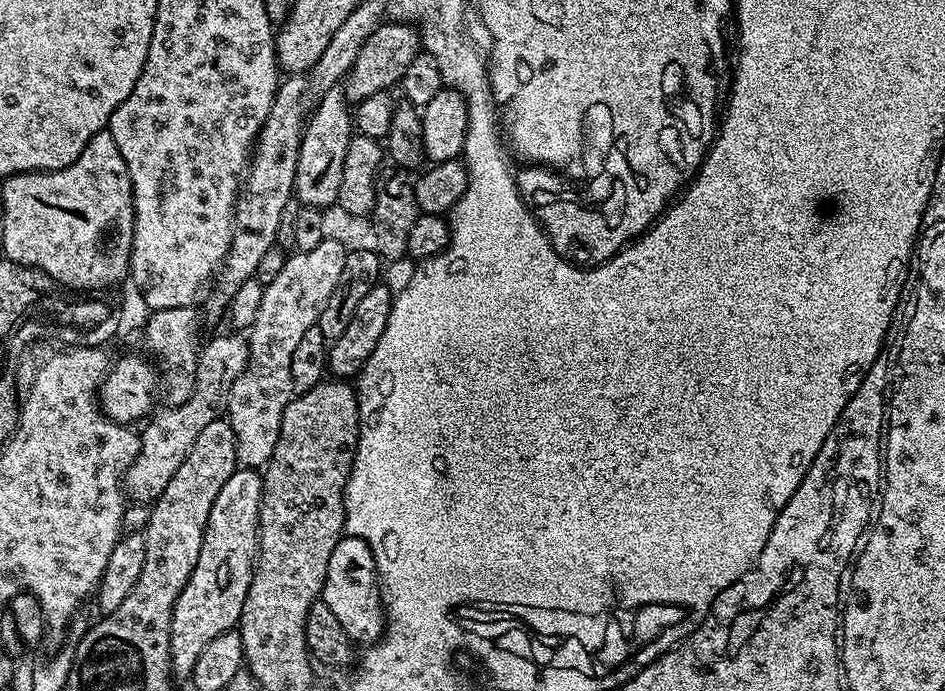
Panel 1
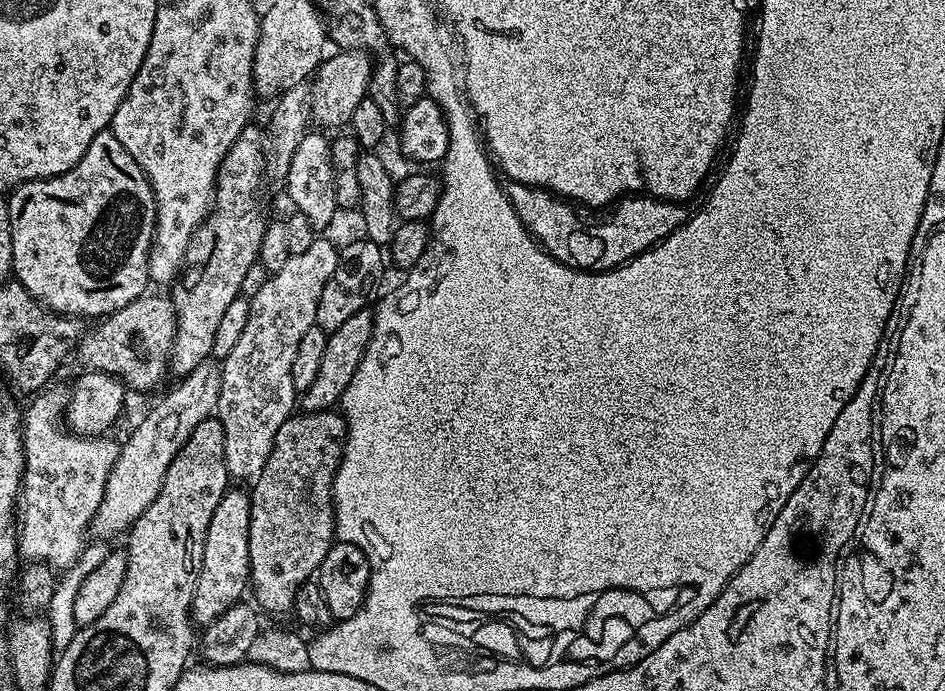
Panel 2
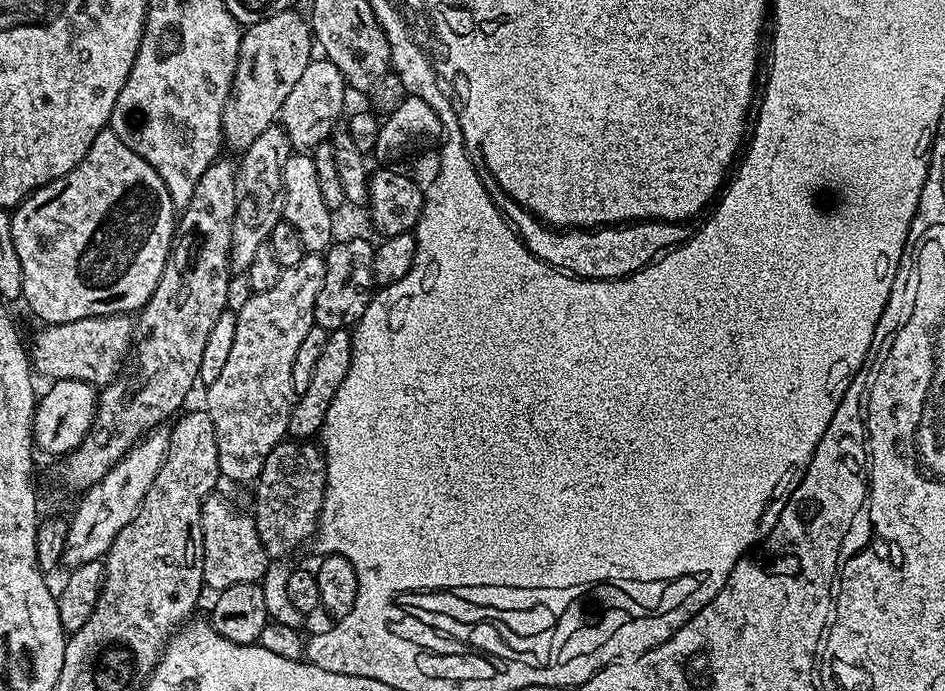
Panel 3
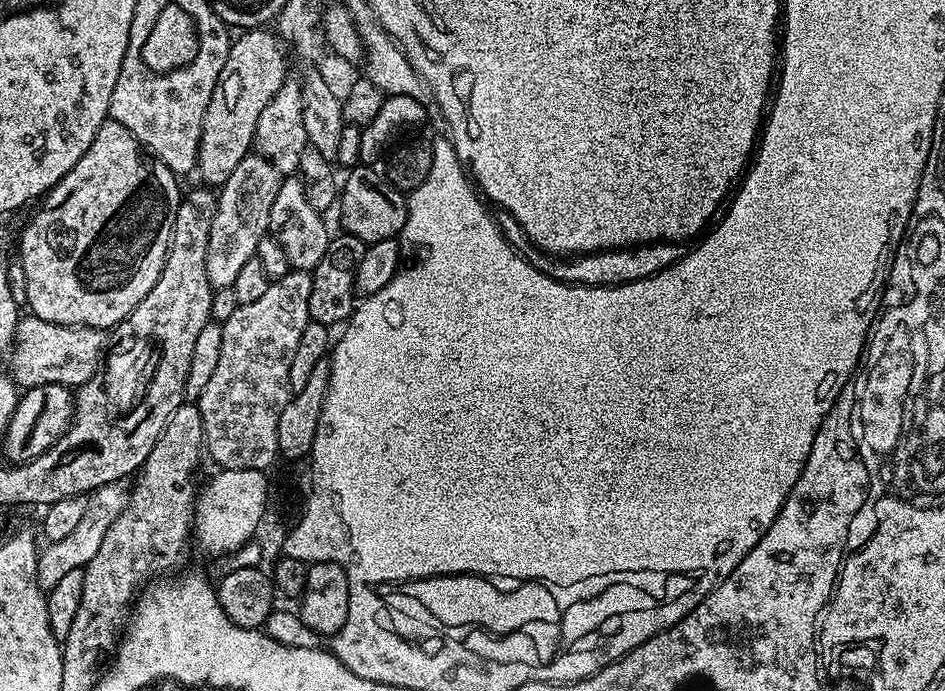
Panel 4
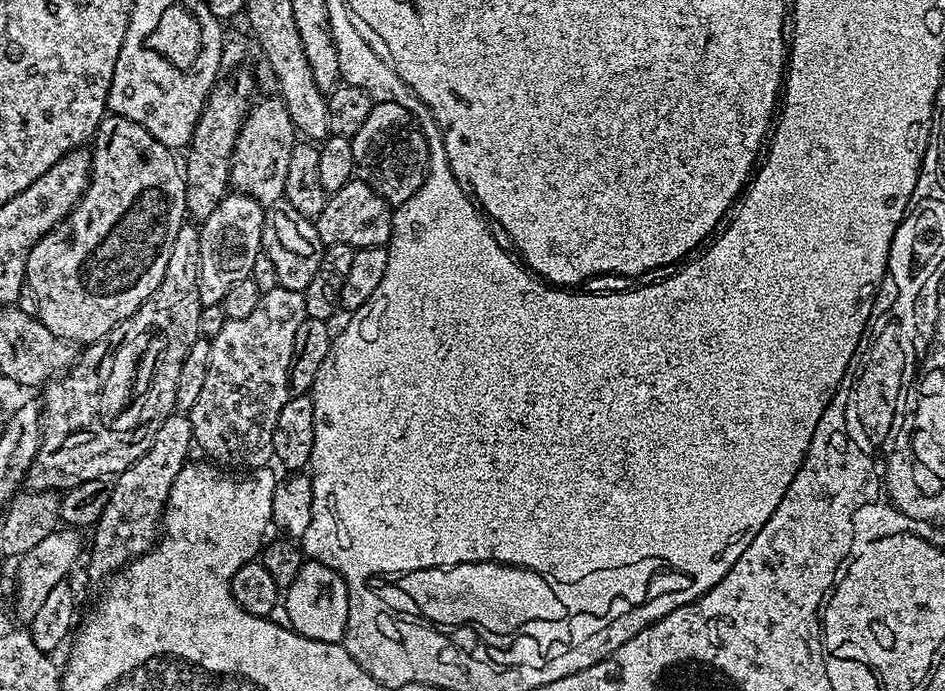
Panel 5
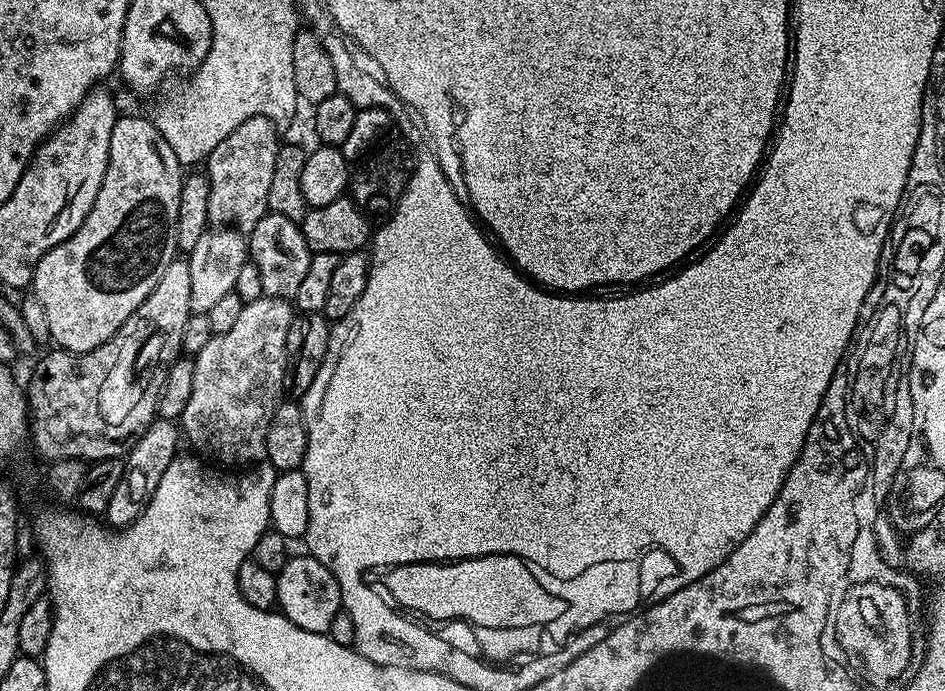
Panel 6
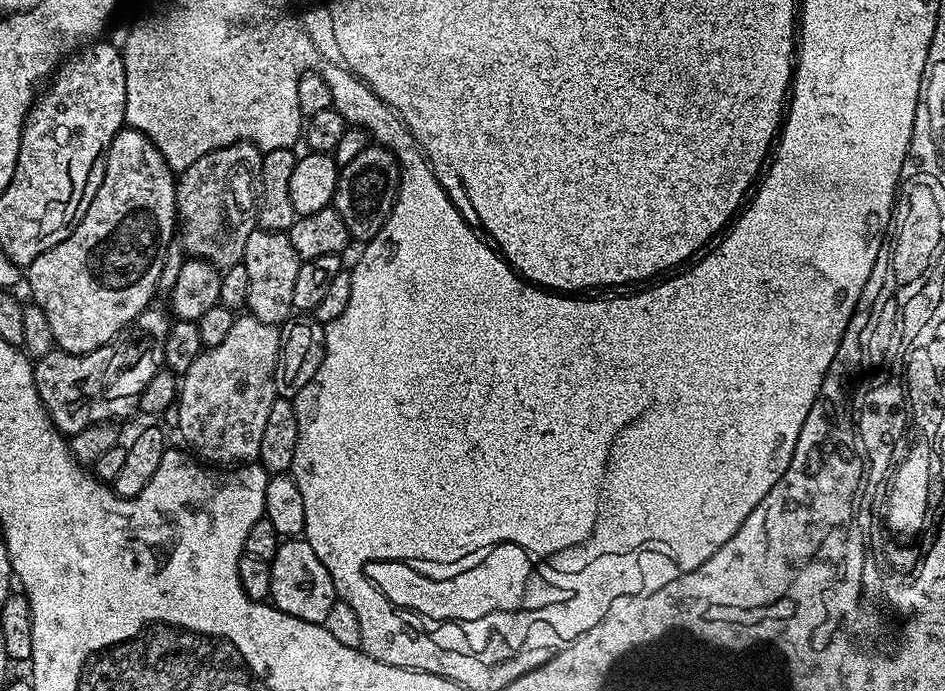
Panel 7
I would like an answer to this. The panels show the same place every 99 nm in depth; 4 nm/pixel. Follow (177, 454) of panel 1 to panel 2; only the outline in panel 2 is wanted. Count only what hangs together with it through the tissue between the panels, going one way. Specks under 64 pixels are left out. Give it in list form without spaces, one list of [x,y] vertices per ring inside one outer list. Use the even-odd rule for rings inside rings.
[[[181,379],[177,388],[170,389],[164,400],[158,401],[141,418],[140,425],[129,434],[128,441],[120,444],[120,453],[110,470],[110,478],[106,478],[102,502],[90,525],[91,535],[97,541],[111,541],[112,536],[125,533],[143,514],[146,506],[158,498],[166,470],[170,470],[170,462],[174,462],[186,438],[194,434],[194,426],[198,426],[198,418],[194,418],[194,384]]]

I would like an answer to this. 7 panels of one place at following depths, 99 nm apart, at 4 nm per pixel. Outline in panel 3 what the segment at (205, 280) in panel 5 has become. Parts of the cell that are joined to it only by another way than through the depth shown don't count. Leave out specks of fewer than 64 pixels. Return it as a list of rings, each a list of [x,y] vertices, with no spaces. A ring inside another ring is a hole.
[[[279,126],[262,130],[262,134],[258,134],[258,138],[254,138],[254,142],[250,142],[250,146],[243,149],[241,156],[244,157],[238,160],[236,213],[232,219],[232,255],[230,257],[230,268],[233,273],[247,273],[250,262],[254,262],[254,254],[258,251],[258,246],[266,243],[270,230],[274,230],[276,223],[283,217],[284,179],[282,178],[282,170],[286,166],[289,155],[290,145],[288,143],[288,135]]]

